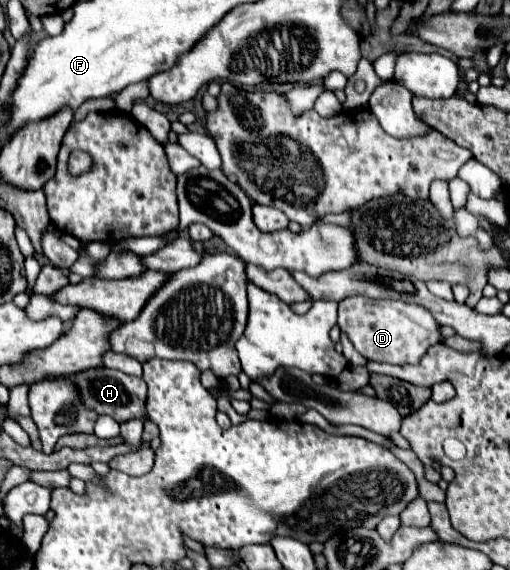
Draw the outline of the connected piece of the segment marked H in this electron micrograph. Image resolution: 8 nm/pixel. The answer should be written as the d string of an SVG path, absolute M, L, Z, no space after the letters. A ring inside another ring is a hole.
M107 367L87 369L81 373L75 373L69 377L79 387L79 399L83 399L83 405L91 411L97 411L99 415L109 415L117 423L129 421L131 417L143 417L145 411L145 399L147 399L147 385L141 377L133 377L121 371L113 371Z

